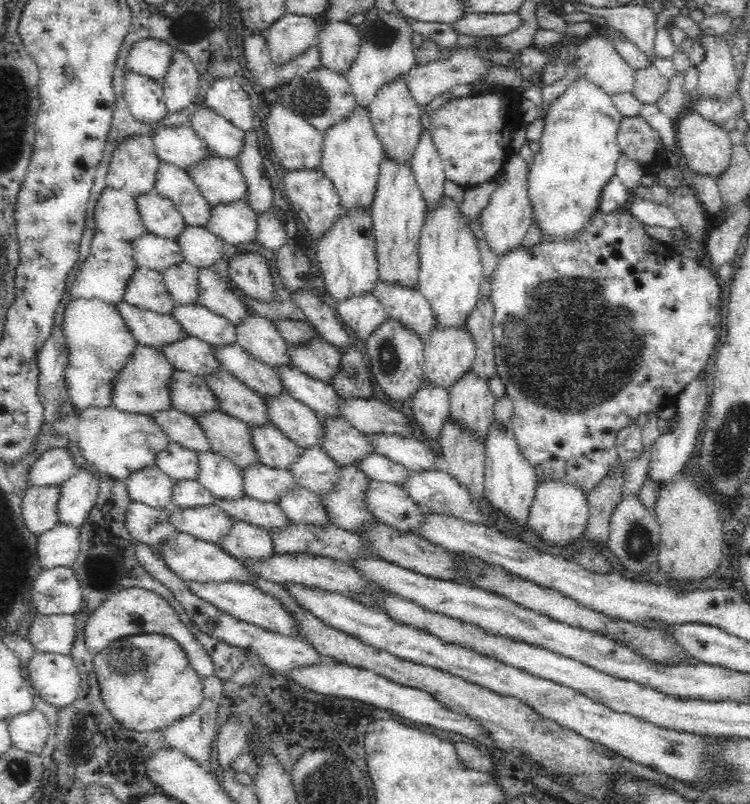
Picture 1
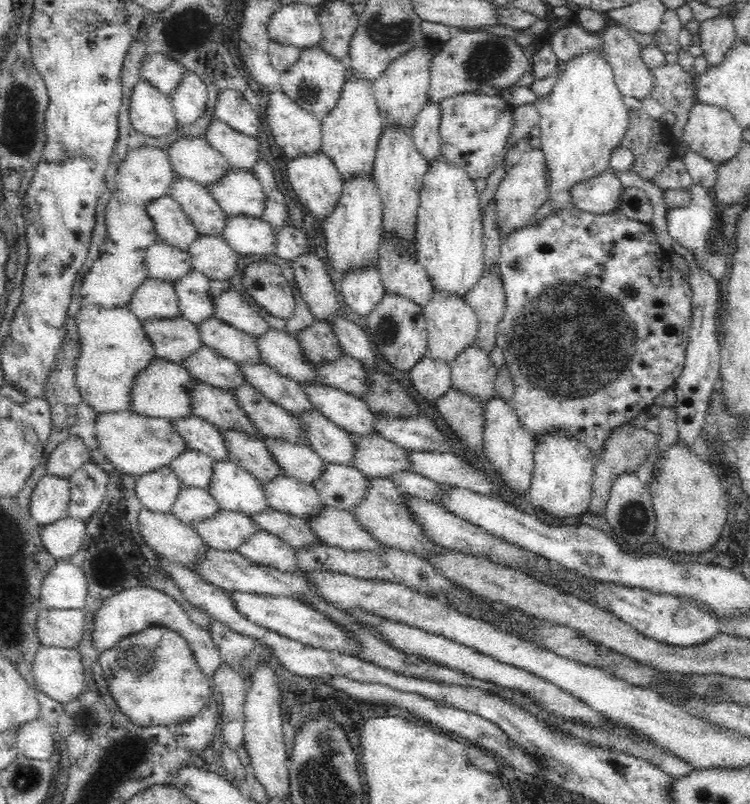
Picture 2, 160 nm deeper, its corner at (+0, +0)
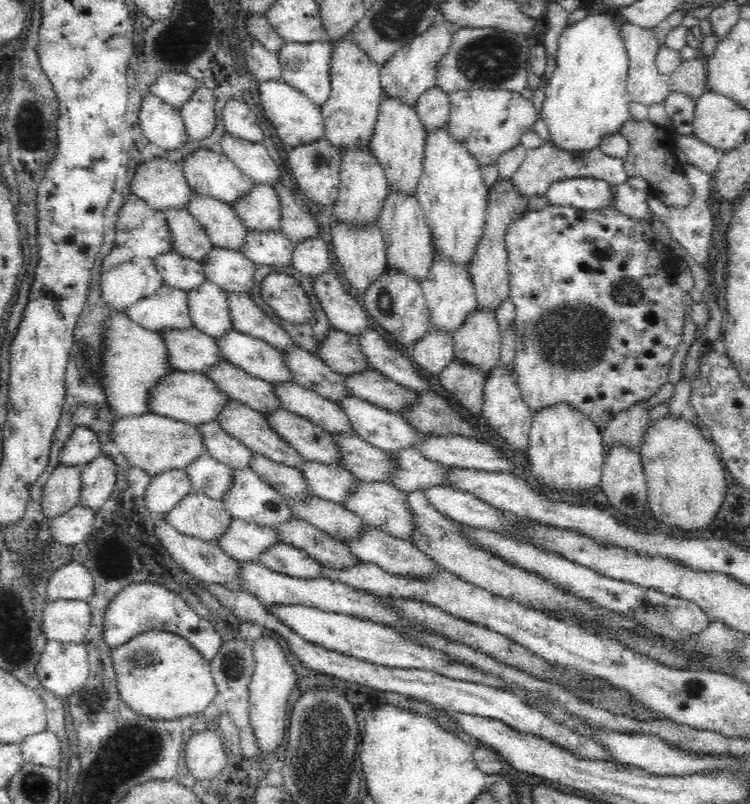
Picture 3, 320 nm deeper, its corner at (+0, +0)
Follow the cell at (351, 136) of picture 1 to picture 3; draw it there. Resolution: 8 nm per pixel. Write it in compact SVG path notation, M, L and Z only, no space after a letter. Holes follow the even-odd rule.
M351 38L334 43L334 54L330 62L330 99L320 107L324 120L325 135L322 137L342 153L362 151L368 153L379 116L379 106L383 100L383 90L379 77L381 66L374 64Z

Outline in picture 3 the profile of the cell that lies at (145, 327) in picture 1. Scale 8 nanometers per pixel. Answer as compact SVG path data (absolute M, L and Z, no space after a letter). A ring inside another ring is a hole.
M194 325L188 328L165 328L159 330L165 344L167 363L172 369L182 372L204 372L219 356L215 338L198 330Z

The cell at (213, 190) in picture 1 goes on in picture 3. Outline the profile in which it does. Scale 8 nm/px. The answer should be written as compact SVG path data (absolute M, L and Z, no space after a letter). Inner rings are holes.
M254 183L230 205L244 228L279 231L279 198L270 184Z

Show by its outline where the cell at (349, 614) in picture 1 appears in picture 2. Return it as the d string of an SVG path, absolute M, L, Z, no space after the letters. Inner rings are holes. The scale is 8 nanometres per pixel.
M342 608L341 610L344 611L344 615L346 615L354 625L375 632L379 638L384 640L384 643L386 643L388 647L394 648L394 651L428 661L428 663L439 664L439 666L451 668L451 670L457 670L470 678L493 684L502 690L519 692L519 694L523 694L527 696L527 698L533 698L535 703L542 708L542 710L549 712L550 715L556 715L560 717L560 719L568 721L568 723L582 725L582 727L590 727L590 729L604 729L604 731L616 731L617 728L615 727L618 727L618 729L624 731L624 733L627 734L627 738L631 738L635 744L644 744L645 742L647 746L656 745L656 747L660 747L657 746L646 733L639 732L635 730L633 726L623 724L623 722L619 722L618 720L613 720L613 718L606 716L606 714L598 711L598 709L594 709L592 705L586 703L586 701L582 700L580 697L566 692L566 689L562 689L558 687L557 684L552 683L552 681L536 676L534 673L524 668L502 663L500 660L495 660L492 656L481 654L474 648L469 648L464 644L458 644L442 634L428 632L424 628L411 626L400 620L389 620L389 618L383 618L364 608Z

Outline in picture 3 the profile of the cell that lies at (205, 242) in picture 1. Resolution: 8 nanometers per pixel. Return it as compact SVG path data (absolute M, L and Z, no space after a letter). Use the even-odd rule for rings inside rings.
M213 246L201 263L205 278L225 291L249 293L254 288L255 264L239 251Z

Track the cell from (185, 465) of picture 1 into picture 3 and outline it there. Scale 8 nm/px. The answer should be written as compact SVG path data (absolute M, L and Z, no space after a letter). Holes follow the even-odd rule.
M206 452L184 468L192 490L204 491L210 498L221 500L231 483L231 468Z

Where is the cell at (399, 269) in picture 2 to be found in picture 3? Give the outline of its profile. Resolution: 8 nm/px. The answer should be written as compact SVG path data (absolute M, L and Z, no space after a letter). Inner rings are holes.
M388 190L386 202L378 222L379 232L386 247L387 268L397 274L407 276L409 280L421 284L428 278L434 262L432 235L427 231L423 210L415 196L403 196L399 192Z

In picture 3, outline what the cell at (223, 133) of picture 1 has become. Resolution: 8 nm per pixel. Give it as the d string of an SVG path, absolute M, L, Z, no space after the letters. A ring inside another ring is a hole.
M226 131L220 138L220 147L238 171L254 180L254 183L274 186L281 179L278 166L274 166L262 142L249 142Z

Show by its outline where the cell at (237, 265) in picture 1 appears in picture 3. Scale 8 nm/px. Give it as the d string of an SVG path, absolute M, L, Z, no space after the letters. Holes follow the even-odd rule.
M270 272L260 280L260 296L272 308L272 312L293 325L300 324L310 316L307 295L294 279L284 272Z

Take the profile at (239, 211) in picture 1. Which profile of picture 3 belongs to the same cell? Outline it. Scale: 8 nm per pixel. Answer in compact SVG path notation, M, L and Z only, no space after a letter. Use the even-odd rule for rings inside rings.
M246 229L239 252L255 265L288 266L295 244L274 229Z

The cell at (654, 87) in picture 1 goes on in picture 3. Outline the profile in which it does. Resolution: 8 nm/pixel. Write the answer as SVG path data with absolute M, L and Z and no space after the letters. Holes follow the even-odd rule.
M700 57L680 61L678 66L667 74L667 92L677 92L698 101L706 90L705 63Z

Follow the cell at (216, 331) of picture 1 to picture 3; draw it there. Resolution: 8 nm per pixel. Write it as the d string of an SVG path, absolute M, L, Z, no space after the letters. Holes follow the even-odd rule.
M230 327L215 338L215 346L222 359L239 366L255 378L271 384L290 380L279 350L259 338Z

